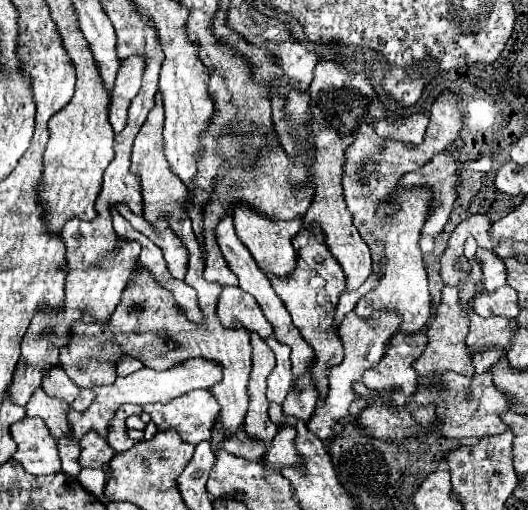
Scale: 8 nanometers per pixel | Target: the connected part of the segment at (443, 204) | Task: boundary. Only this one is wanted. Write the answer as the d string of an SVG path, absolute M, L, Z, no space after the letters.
M440 152L422 168L408 172L400 178L400 184L404 184L404 186L430 186L434 190L434 196L430 200L430 206L434 206L432 216L424 224L422 234L436 236L438 232L442 232L442 228L452 212L452 206L456 202L460 170L462 170L460 160L456 160L450 152Z

